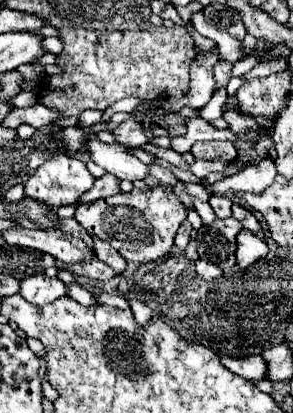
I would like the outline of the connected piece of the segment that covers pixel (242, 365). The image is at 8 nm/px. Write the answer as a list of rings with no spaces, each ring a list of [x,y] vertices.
[[[218,354],[220,362],[232,370],[234,374],[238,376],[244,376],[246,380],[252,380],[252,382],[258,382],[262,380],[264,376],[264,360],[260,360],[262,356],[246,356],[246,358],[234,358],[234,356],[226,356],[226,354]]]

